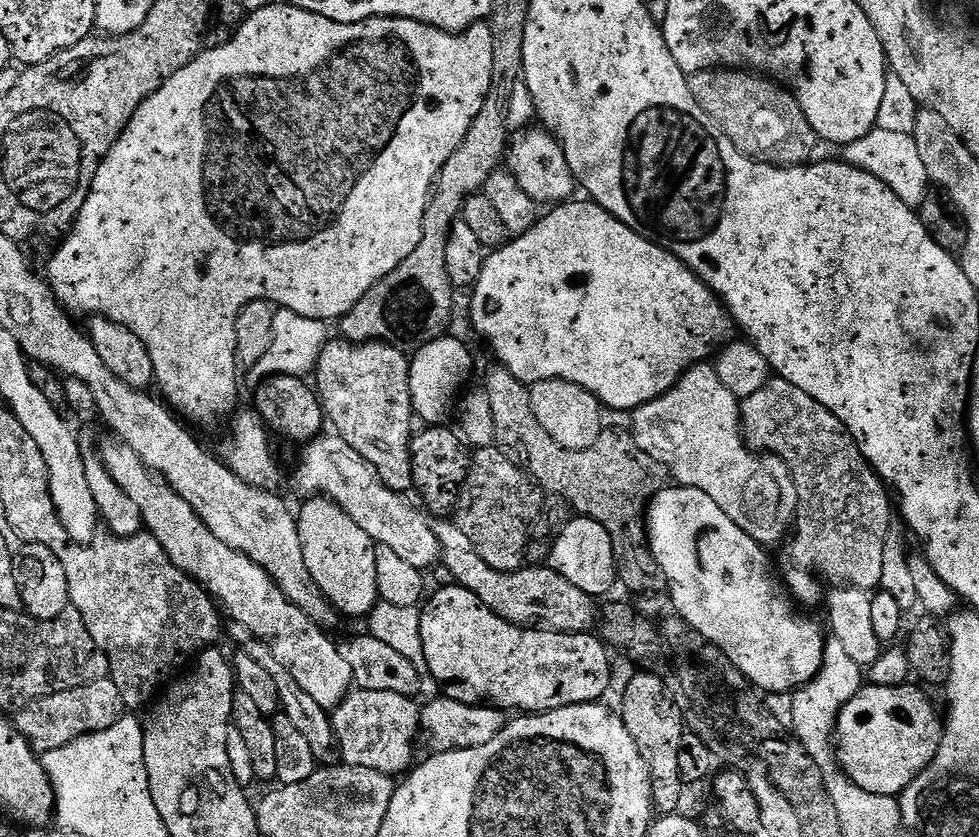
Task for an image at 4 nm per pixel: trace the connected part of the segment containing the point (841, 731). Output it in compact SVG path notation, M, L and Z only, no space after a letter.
M911 683L899 684L897 688L868 684L841 706L836 715L834 756L839 769L854 786L861 787L869 794L899 797L904 789L921 779L919 776L923 768L928 770L932 767L940 745L942 720L936 717L936 708L928 701L927 694L923 692L925 689L912 687Z

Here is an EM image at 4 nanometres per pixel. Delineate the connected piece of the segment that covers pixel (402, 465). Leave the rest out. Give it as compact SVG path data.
M343 338L329 339L314 369L314 391L320 398L320 407L331 431L345 440L368 464L376 467L387 488L406 490L412 488L412 449L414 417L408 385L409 357L403 356L401 349L394 344L383 342L353 342Z

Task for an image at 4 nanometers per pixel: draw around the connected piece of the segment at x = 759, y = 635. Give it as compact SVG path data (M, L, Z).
M671 486L664 488L646 508L646 543L652 557L672 591L675 615L683 620L701 641L713 644L730 664L742 673L761 693L791 692L810 683L826 659L824 632L808 616L792 609L793 601L772 577L768 556L737 524L722 514L722 506L702 494L702 490Z

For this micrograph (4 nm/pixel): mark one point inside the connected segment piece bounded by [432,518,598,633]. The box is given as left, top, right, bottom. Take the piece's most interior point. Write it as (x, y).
(530, 594)

